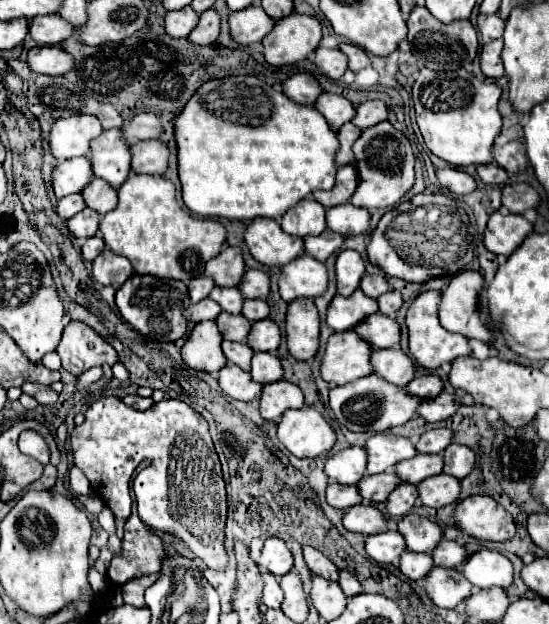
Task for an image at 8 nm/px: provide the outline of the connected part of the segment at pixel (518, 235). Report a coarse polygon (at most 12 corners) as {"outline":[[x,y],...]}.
{"outline":[[494,212],[484,246],[510,256],[530,232],[524,216]]}

